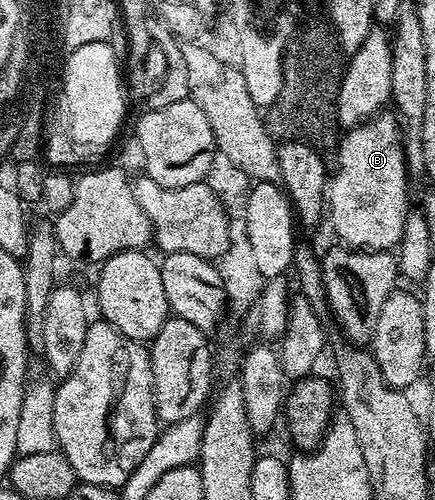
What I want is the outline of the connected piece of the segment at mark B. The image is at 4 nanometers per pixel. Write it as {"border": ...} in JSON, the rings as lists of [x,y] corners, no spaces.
{"border":[[[385,110],[350,128],[340,137],[335,159],[341,169],[332,173],[327,184],[327,216],[333,219],[333,228],[342,245],[358,250],[393,250],[401,243],[405,219],[411,214],[409,208],[409,180],[403,128],[392,111]]]}

